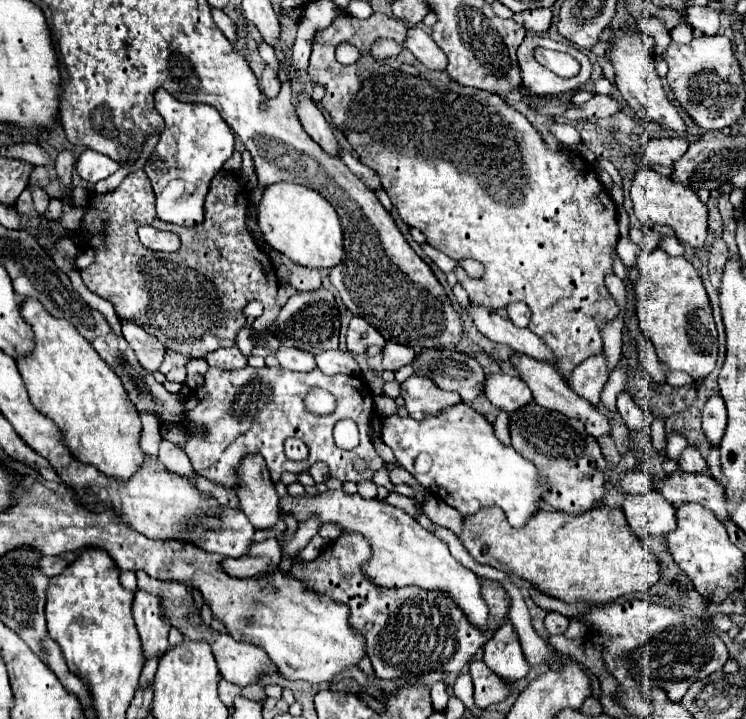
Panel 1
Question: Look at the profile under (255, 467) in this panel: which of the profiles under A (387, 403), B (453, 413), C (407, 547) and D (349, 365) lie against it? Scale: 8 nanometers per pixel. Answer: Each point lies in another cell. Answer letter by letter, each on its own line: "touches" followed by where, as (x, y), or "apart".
A: apart
B: apart
C: touches (278, 506)
D: apart

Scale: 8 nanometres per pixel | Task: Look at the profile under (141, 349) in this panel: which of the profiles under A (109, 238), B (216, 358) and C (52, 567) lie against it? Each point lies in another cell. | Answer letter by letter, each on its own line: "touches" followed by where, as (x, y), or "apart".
A: touches (146, 331)
B: apart
C: apart

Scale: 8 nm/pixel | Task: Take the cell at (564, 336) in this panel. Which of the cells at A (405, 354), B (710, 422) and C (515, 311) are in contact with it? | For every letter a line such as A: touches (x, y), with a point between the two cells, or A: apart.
A: apart
B: apart
C: touches (527, 307)

